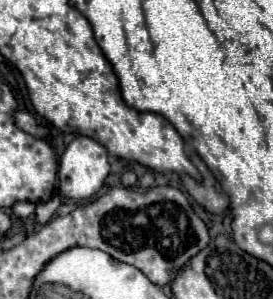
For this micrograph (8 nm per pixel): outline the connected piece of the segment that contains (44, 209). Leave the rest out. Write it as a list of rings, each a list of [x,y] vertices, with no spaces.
[[[54,194],[54,198],[50,200],[50,202],[46,202],[46,204],[38,204],[36,206],[36,224],[46,224],[46,222],[50,222],[50,218],[54,216],[54,212],[58,210],[58,206],[60,206],[62,202],[60,202],[60,198],[58,198],[58,194]]]

